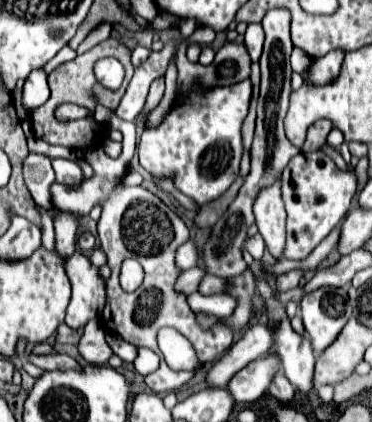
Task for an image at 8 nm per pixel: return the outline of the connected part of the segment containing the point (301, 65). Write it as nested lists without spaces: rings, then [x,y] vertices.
[[[295,47],[293,53],[291,53],[291,67],[293,67],[293,71],[303,73],[307,69],[307,65],[309,65],[309,57],[301,49]]]

